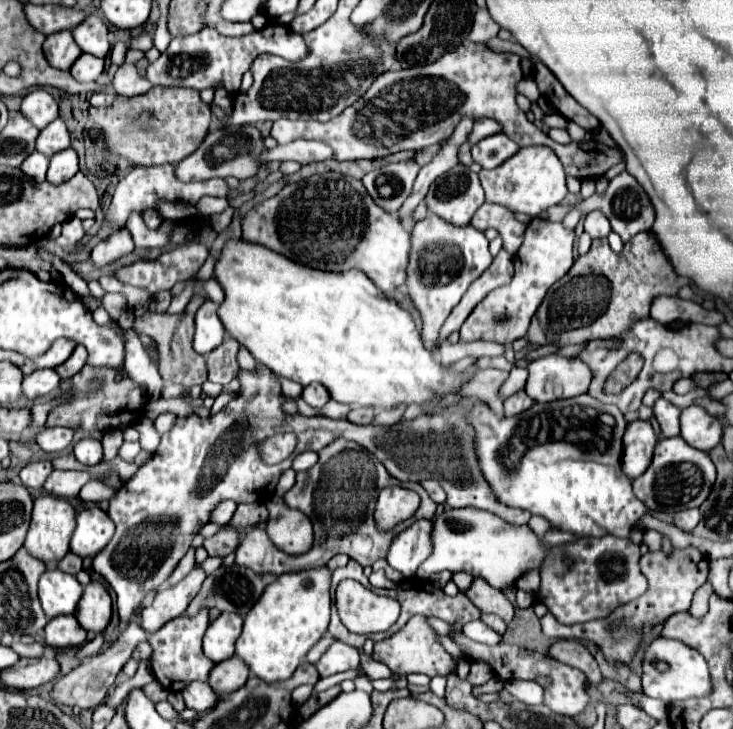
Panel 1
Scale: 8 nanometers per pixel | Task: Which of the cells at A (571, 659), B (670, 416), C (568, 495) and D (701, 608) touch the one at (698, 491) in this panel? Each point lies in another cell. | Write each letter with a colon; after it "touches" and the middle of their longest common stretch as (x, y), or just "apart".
A: apart
B: touches (669, 437)
C: touches (637, 497)
D: apart

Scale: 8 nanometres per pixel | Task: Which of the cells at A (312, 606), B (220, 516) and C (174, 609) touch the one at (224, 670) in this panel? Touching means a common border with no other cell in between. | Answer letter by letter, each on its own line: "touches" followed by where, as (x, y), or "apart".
A: touches (244, 661)
B: apart
C: apart

